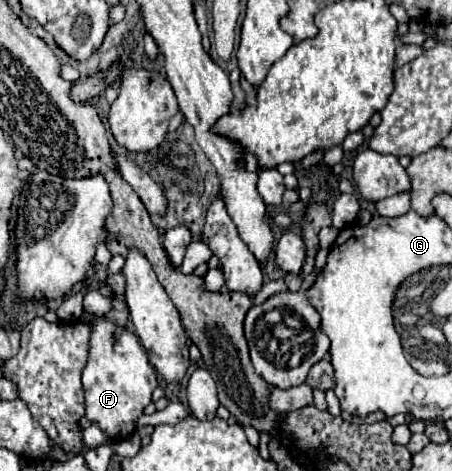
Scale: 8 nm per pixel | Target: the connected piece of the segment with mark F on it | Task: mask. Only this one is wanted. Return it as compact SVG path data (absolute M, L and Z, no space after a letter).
M83 313L81 319L91 329L89 361L83 371L85 417L97 423L111 437L111 443L117 443L135 431L137 417L151 403L151 393L159 385L157 373L133 331L119 327L105 315Z

